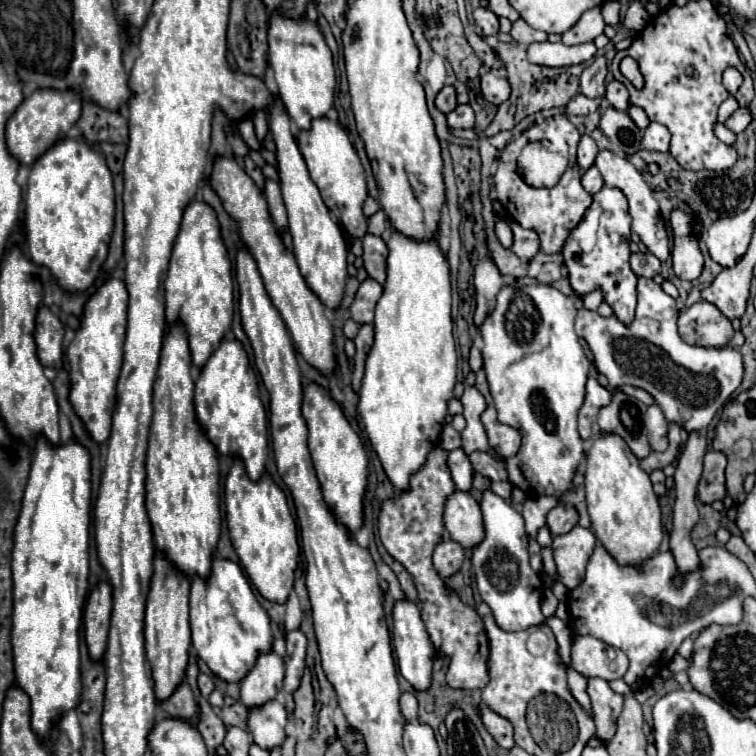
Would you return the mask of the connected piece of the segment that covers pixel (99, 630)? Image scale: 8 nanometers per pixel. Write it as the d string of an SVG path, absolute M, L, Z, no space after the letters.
M99 582L89 594L85 606L85 640L93 662L99 662L105 654L109 618L111 618L111 586L107 582Z

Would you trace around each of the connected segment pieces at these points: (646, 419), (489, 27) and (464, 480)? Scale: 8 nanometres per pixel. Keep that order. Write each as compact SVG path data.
M651 404L643 415L643 426L647 430L649 444L653 450L665 450L667 442L667 420L657 404Z
M483 6L475 8L473 18L475 18L477 26L483 28L483 34L485 34L485 36L495 36L495 34L499 32L499 18L497 18L497 14L493 14L489 8L483 8Z
M458 448L451 451L448 455L447 463L457 488L459 490L469 490L469 488L472 488L474 469L469 456L467 456L464 450Z

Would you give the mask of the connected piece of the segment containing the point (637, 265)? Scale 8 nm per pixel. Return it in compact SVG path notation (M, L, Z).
M631 254L631 270L637 276L645 276L645 278L653 278L657 274L661 274L661 262L653 256L653 254Z

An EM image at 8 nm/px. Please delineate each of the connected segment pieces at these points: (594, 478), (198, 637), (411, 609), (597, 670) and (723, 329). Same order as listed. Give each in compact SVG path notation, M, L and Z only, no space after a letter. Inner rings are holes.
M603 434L587 452L585 490L591 530L621 566L639 568L657 554L663 540L659 496L653 492L649 474L641 470L635 454L615 434Z
M213 560L207 580L195 576L191 580L191 640L199 658L209 670L225 682L241 682L255 666L257 656L271 652L275 636L267 612L257 602L243 570L231 560Z
M397 602L393 608L393 644L395 644L395 654L397 654L397 664L401 676L417 690L425 692L431 686L431 672L433 672L433 644L429 640L429 634L425 630L425 624L419 614L419 606L415 602Z
M575 636L571 648L571 666L579 674L599 676L611 682L625 674L625 670L629 668L629 660L621 650L615 650L593 636ZM611 662L617 664L617 670L609 668Z
M703 300L679 314L679 334L693 346L725 348L731 344L733 326L717 306Z

